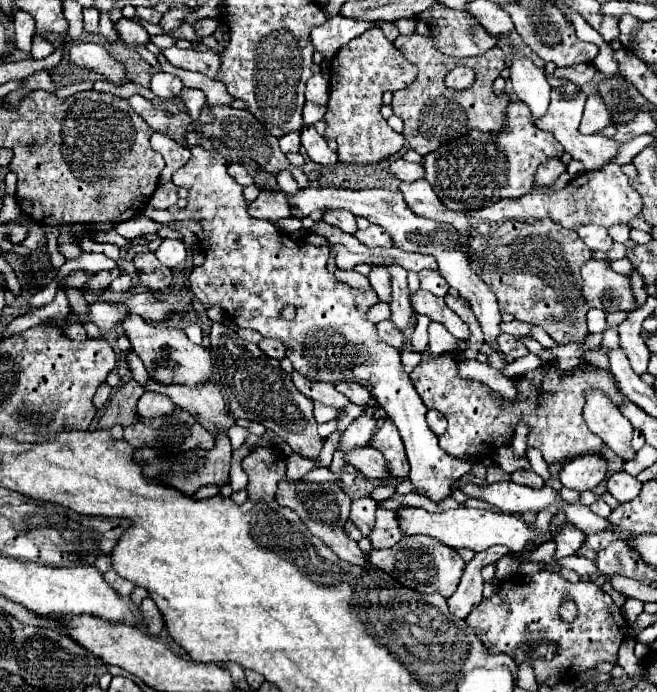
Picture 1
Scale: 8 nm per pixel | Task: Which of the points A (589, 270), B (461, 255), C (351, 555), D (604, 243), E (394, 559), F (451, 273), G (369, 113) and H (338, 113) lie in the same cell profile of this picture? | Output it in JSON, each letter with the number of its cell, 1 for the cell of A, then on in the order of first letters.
{"A":1,"B":2,"C":3,"D":4,"E":5,"F":2,"G":6,"H":6}

